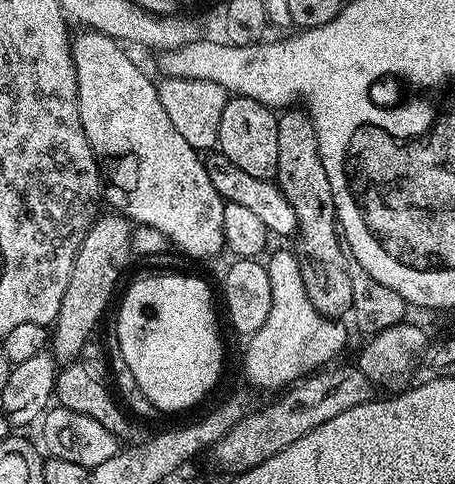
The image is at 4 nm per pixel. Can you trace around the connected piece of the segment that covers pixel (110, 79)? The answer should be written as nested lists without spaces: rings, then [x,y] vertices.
[[[90,29],[80,30],[80,35],[74,36],[71,45],[71,56],[75,62],[75,76],[77,77],[77,101],[79,102],[79,112],[81,113],[81,125],[85,129],[85,137],[89,137],[89,145],[93,149],[96,159],[99,161],[101,168],[101,195],[104,200],[107,199],[112,203],[114,210],[120,215],[127,216],[132,224],[140,227],[152,227],[157,229],[159,233],[165,233],[168,244],[172,248],[175,247],[179,251],[184,251],[187,255],[192,255],[195,259],[211,259],[218,251],[224,250],[223,245],[223,222],[225,221],[225,213],[223,212],[224,199],[218,195],[213,184],[209,181],[209,174],[206,173],[206,165],[201,158],[200,152],[193,149],[193,145],[189,145],[189,141],[185,141],[185,137],[181,137],[181,133],[177,133],[177,129],[173,129],[169,117],[165,114],[165,108],[161,106],[161,97],[157,97],[157,86],[151,79],[126,55],[124,48],[120,46],[116,40],[111,39],[107,35],[102,35],[100,31],[92,31]]]

